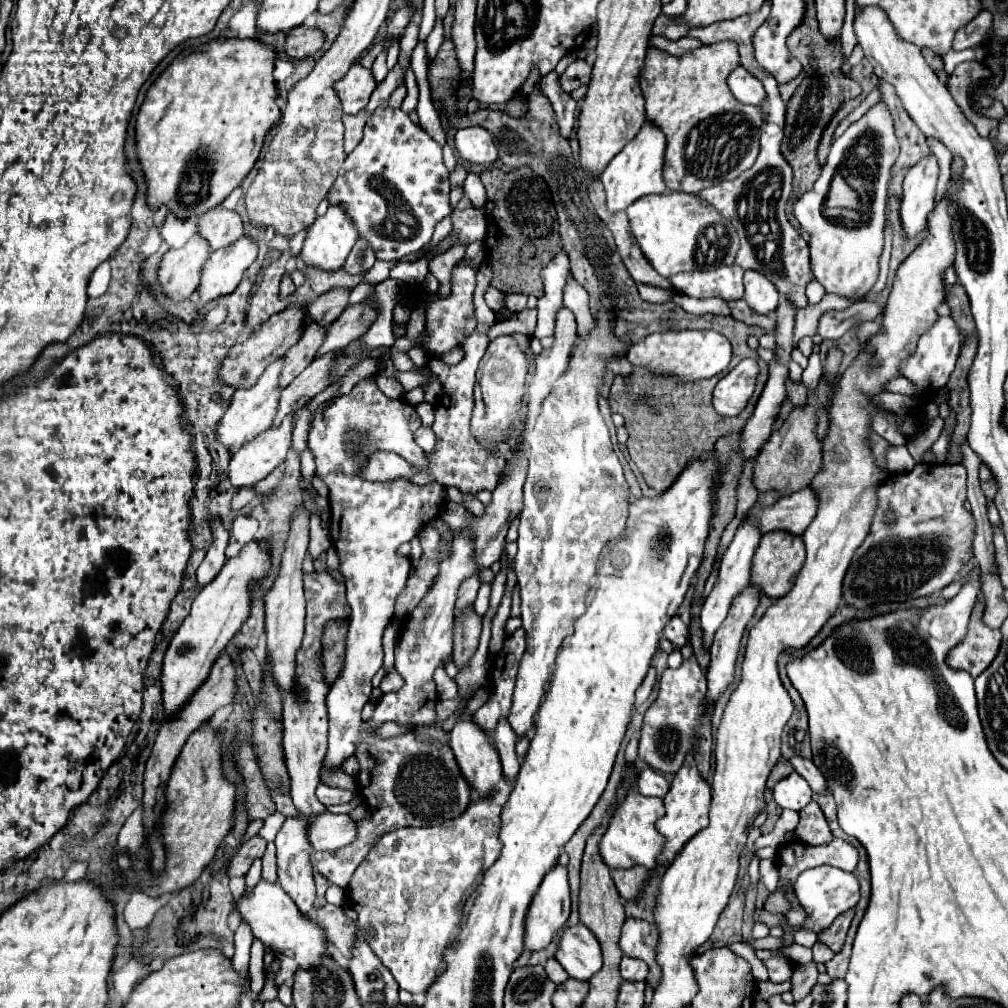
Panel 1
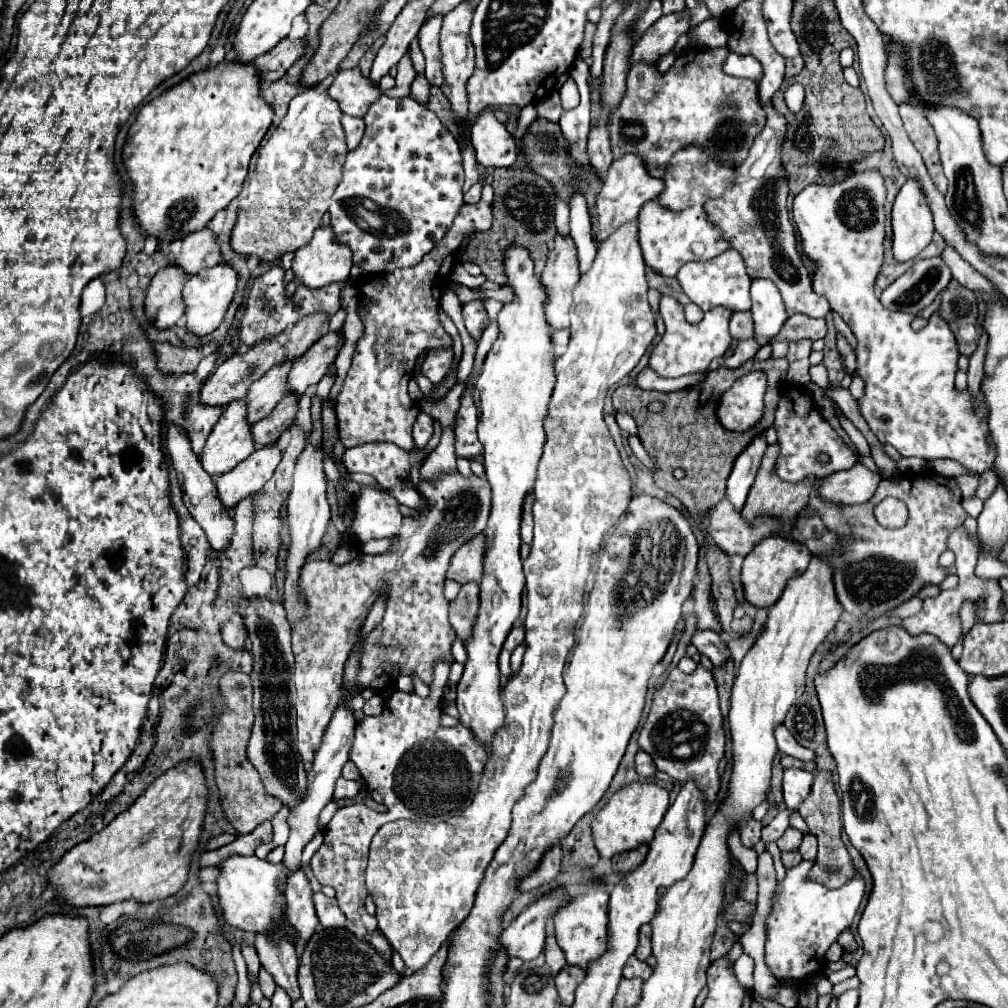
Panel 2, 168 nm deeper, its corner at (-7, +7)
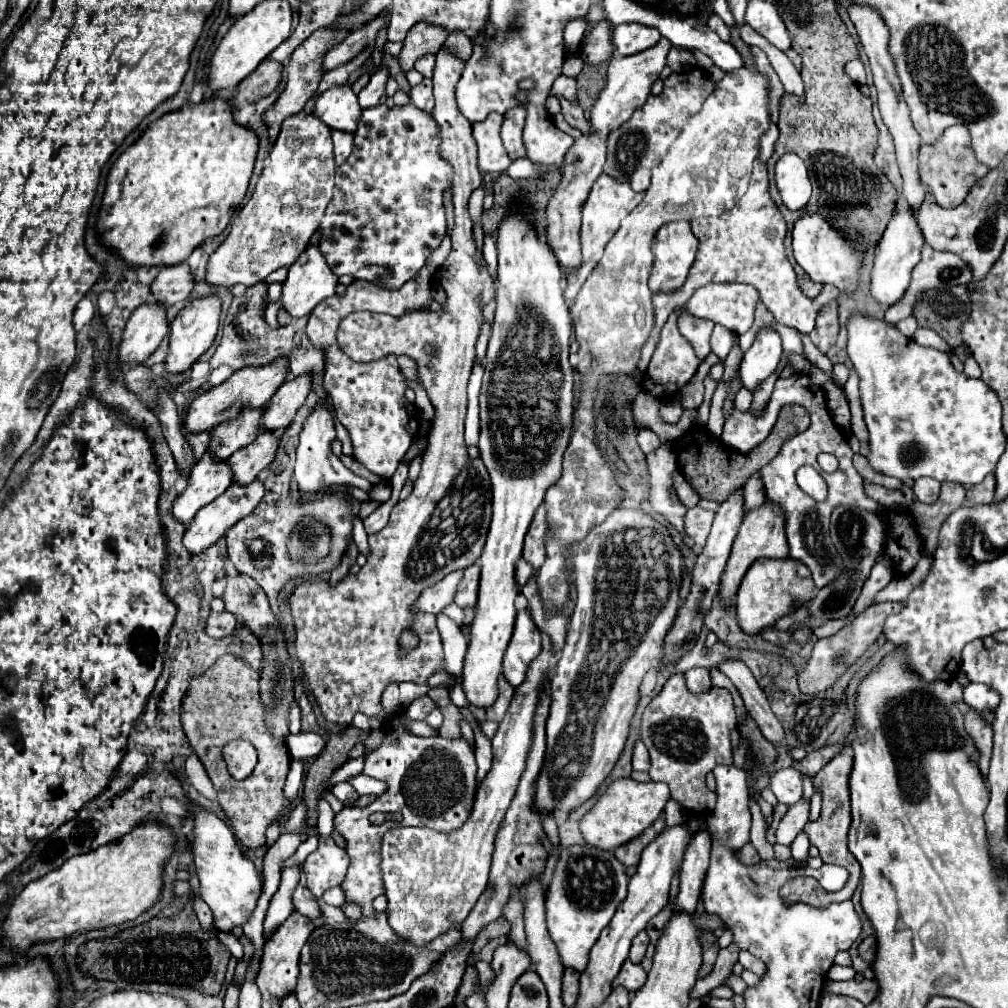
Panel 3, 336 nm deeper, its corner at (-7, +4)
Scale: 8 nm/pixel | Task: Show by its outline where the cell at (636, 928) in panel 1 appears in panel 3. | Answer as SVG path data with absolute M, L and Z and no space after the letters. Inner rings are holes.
M639 932L635 938L633 938L633 944L631 944L631 952L629 952L629 960L631 962L641 962L645 952L647 952L647 946L649 946L649 936L647 932Z

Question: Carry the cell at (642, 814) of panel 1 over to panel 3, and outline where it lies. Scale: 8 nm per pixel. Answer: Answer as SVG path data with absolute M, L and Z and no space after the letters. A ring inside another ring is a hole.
M633 778L613 780L595 806L581 818L581 834L589 846L601 850L615 850L631 838L639 836L663 812L669 800L669 788L663 782L635 782Z

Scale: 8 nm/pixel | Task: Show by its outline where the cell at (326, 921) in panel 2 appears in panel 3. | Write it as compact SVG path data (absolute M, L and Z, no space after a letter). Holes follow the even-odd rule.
M305 886L295 888L295 892L293 892L293 906L295 906L295 910L299 910L303 916L307 916L311 920L321 918L319 902L311 896L311 892Z

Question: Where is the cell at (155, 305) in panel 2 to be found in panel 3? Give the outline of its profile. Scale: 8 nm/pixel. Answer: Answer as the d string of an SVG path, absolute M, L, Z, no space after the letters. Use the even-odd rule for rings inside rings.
M141 304L131 318L127 320L119 350L117 350L117 366L135 362L145 364L145 360L157 350L161 340L167 336L169 324L167 314L161 304Z

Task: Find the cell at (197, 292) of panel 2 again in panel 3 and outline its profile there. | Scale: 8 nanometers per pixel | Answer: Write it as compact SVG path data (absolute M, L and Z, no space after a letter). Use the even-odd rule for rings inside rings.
M207 296L207 298L195 298L189 306L185 306L175 316L169 330L169 338L171 338L169 354L165 358L165 368L169 374L187 372L193 366L193 362L197 362L199 356L213 344L219 328L219 314L221 314L221 300L217 296Z

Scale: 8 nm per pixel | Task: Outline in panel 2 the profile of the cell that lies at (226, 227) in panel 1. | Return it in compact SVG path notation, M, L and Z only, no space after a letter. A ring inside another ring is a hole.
M209 227L189 233L183 239L183 249L175 259L175 263L181 265L187 275L195 275L203 267L213 267L219 261L221 261L219 241L217 241L217 235Z

